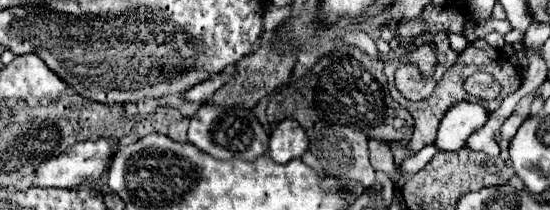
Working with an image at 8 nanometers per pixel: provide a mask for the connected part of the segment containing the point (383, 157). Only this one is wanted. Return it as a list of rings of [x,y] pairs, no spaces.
[[[369,140],[369,152],[371,152],[371,164],[373,164],[373,168],[385,172],[393,180],[393,184],[397,184],[399,174],[401,174],[401,166],[393,160],[391,148],[385,146],[383,142]]]

